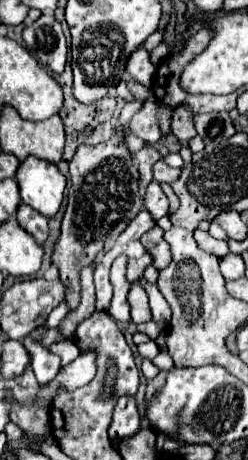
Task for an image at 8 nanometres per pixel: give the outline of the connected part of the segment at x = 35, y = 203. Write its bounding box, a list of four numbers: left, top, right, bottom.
[16,156,66,216]

